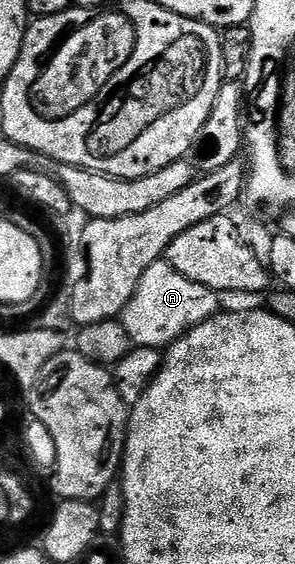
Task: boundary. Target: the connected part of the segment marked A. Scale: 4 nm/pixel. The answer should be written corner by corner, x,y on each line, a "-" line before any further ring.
166,260
151,264
142,274
136,287
120,315
120,321
127,332
131,345
139,348
165,349
189,332
196,325
209,320
220,310
219,293
191,282
185,275
179,274

